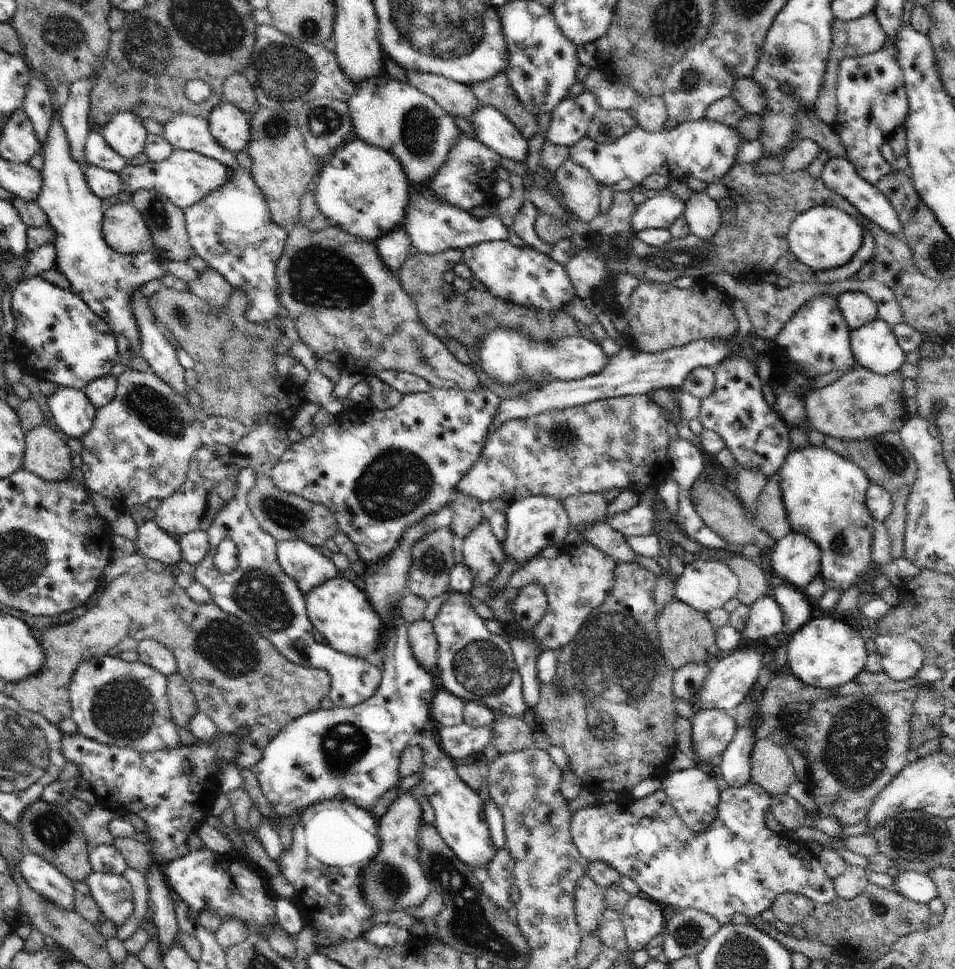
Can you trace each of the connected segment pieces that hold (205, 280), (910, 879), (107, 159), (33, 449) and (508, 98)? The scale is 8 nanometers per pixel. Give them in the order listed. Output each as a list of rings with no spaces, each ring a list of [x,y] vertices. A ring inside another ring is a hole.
[[[208,265],[198,272],[198,278],[187,282],[188,290],[204,299],[210,306],[223,307],[230,298],[233,286],[226,277]]]
[[[900,871],[895,876],[893,887],[889,889],[911,901],[927,905],[930,900],[938,897],[939,893],[929,875],[920,874],[916,871]]]
[[[96,128],[89,131],[85,142],[85,160],[90,165],[96,165],[119,173],[129,162],[118,154]]]
[[[48,423],[25,432],[26,450],[22,469],[49,481],[61,481],[72,472],[68,443]]]
[[[502,71],[493,79],[470,85],[470,90],[473,90],[482,104],[501,112],[526,140],[534,138],[539,132],[536,115],[524,108],[509,83],[506,72]]]

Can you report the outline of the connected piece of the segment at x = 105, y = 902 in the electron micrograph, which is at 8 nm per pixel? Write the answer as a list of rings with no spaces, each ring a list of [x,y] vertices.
[[[92,872],[84,882],[89,886],[91,895],[100,907],[101,914],[105,916],[106,920],[111,920],[117,927],[126,924],[126,920],[134,912],[136,897],[128,880],[123,875]]]

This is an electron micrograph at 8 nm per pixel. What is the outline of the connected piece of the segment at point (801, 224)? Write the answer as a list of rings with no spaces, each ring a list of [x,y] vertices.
[[[812,207],[789,226],[789,251],[812,270],[827,271],[844,266],[863,246],[865,232],[859,222],[836,207]]]

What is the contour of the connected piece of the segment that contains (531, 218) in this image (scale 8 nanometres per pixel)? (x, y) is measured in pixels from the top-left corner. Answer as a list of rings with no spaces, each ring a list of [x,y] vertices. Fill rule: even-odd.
[[[525,199],[515,216],[511,228],[528,246],[534,247],[539,252],[549,254],[554,246],[544,242],[535,231],[535,220],[539,214],[538,207],[531,200]]]

